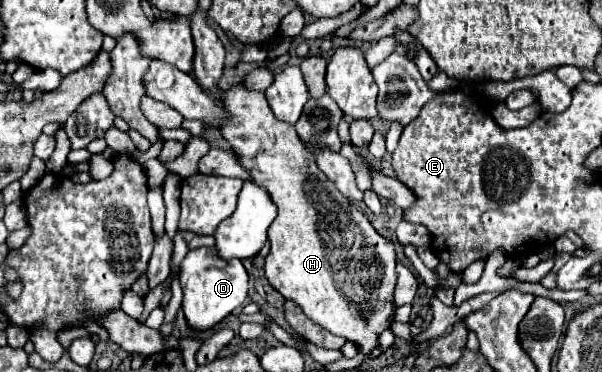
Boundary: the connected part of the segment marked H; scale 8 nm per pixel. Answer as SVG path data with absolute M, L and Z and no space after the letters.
M234 85L224 99L230 111L230 123L224 123L222 135L230 147L236 149L244 167L250 169L252 181L268 189L272 201L278 207L278 217L268 229L270 255L266 257L264 273L268 283L284 297L302 307L304 315L316 325L328 329L334 335L356 341L360 353L370 353L376 347L378 335L390 327L394 319L394 285L396 285L396 253L394 243L382 237L366 215L354 209L348 199L334 187L334 183L318 169L314 157L300 143L296 129L276 121L266 103L266 97L258 91L248 91L242 85Z

